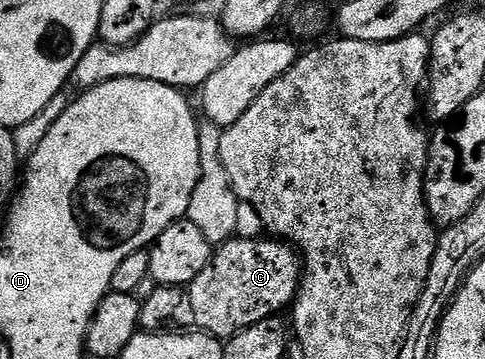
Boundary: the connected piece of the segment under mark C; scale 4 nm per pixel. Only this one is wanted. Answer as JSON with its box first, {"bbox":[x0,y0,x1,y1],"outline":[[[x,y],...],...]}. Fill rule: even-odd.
{"bbox":[141,236,303,340],"outline":[[[273,236],[259,238],[232,237],[214,249],[207,268],[195,276],[185,286],[158,286],[151,296],[141,304],[141,330],[161,332],[166,328],[180,328],[185,332],[204,332],[214,338],[228,340],[239,332],[259,324],[259,320],[280,315],[281,309],[292,307],[297,291],[301,289],[303,277],[303,259],[288,241]]]}

